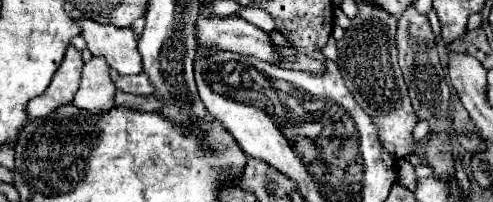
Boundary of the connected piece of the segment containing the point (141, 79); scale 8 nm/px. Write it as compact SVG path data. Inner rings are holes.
M144 74L120 76L116 80L116 88L126 90L126 92L134 92L134 94L154 94L154 86L150 84L150 78Z

